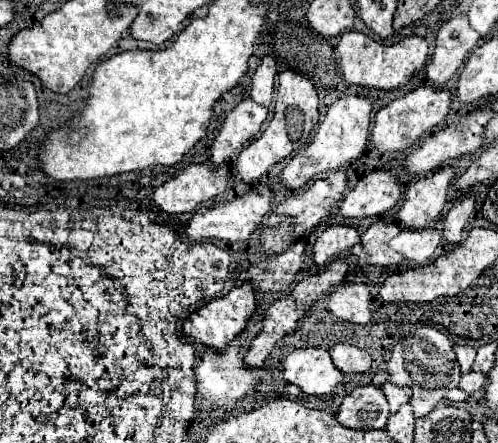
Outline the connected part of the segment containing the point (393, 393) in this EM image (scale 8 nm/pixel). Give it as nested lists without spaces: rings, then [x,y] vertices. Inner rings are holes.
[[[383,383],[381,389],[389,401],[391,413],[395,413],[403,403],[409,403],[409,399],[411,399],[411,389],[407,389],[407,387],[399,387],[395,383]]]

